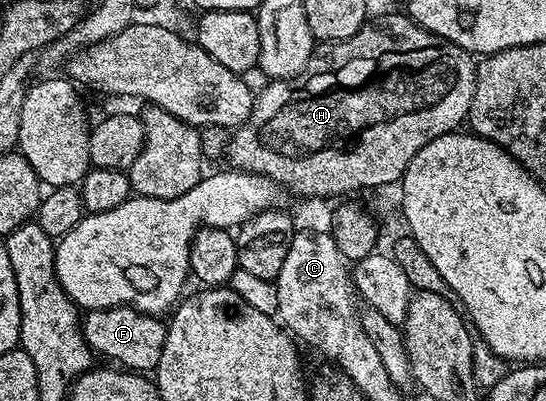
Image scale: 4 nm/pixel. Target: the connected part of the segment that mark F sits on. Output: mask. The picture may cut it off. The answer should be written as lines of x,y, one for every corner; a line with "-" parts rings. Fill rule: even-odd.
112,306
110,310
90,310
84,315
85,338
98,355
106,354
110,363
134,372
153,372
163,356
166,323
160,317
143,314
134,306

